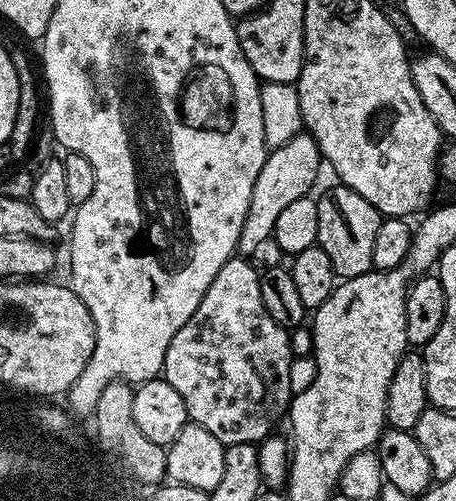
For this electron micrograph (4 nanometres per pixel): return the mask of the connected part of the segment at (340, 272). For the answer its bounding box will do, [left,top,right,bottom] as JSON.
[316,185,381,280]

